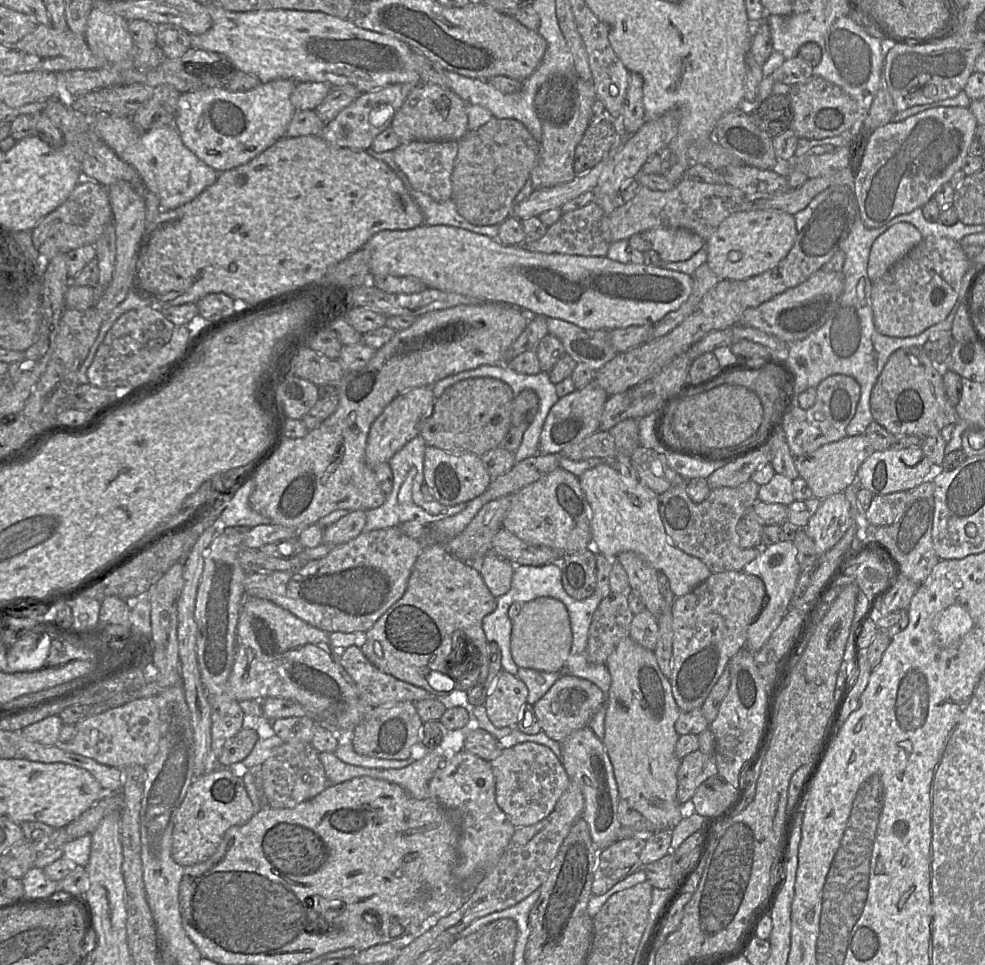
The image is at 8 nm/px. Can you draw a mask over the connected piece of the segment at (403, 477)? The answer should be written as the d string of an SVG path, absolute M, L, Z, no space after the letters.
M416 436L400 449L389 461L392 469L393 484L385 502L377 507L366 511L366 522L363 531L399 527L406 521L419 521L424 524L435 523L443 518L453 516L461 512L467 503L454 506L443 505L436 499L425 501L422 494L424 479L424 458L427 444L421 436Z

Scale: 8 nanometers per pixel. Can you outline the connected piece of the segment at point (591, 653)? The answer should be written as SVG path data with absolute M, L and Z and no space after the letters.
M610 593L601 600L589 627L586 647L589 663L605 665L617 645L629 636L634 615L627 594Z

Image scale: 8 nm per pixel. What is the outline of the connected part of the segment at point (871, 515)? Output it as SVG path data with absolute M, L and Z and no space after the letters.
M900 491L874 495L870 507L865 511L866 519L875 527L893 524L902 514L909 494L909 491Z

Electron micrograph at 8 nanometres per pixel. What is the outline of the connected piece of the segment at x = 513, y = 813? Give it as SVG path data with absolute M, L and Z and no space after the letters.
M534 742L504 748L489 763L495 778L496 803L515 828L530 826L546 818L571 783L554 752Z

